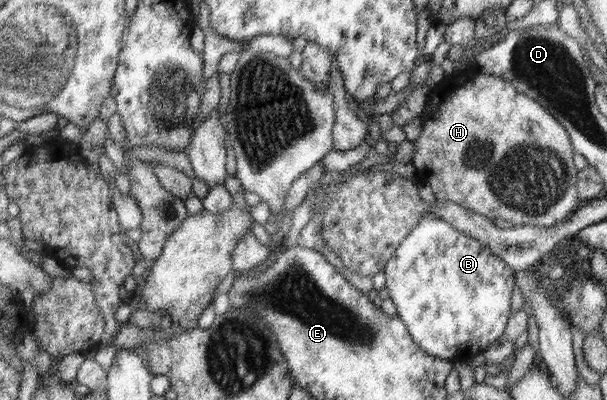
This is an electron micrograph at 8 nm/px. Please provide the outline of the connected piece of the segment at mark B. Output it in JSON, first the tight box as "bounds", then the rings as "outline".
{"bounds":[383,213,513,363],"outline":[[[426,213],[418,227],[387,262],[383,273],[387,276],[384,287],[388,289],[390,298],[396,305],[397,316],[409,328],[422,350],[432,356],[455,363],[466,363],[505,333],[505,325],[511,315],[513,268],[495,255],[488,245],[458,231],[445,220]]]}

